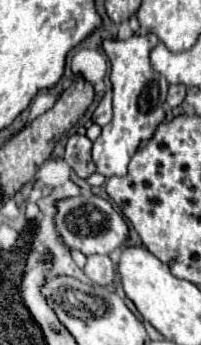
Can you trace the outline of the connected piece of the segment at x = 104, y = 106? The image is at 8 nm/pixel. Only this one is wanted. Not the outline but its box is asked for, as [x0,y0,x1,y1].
[93,94,111,126]

